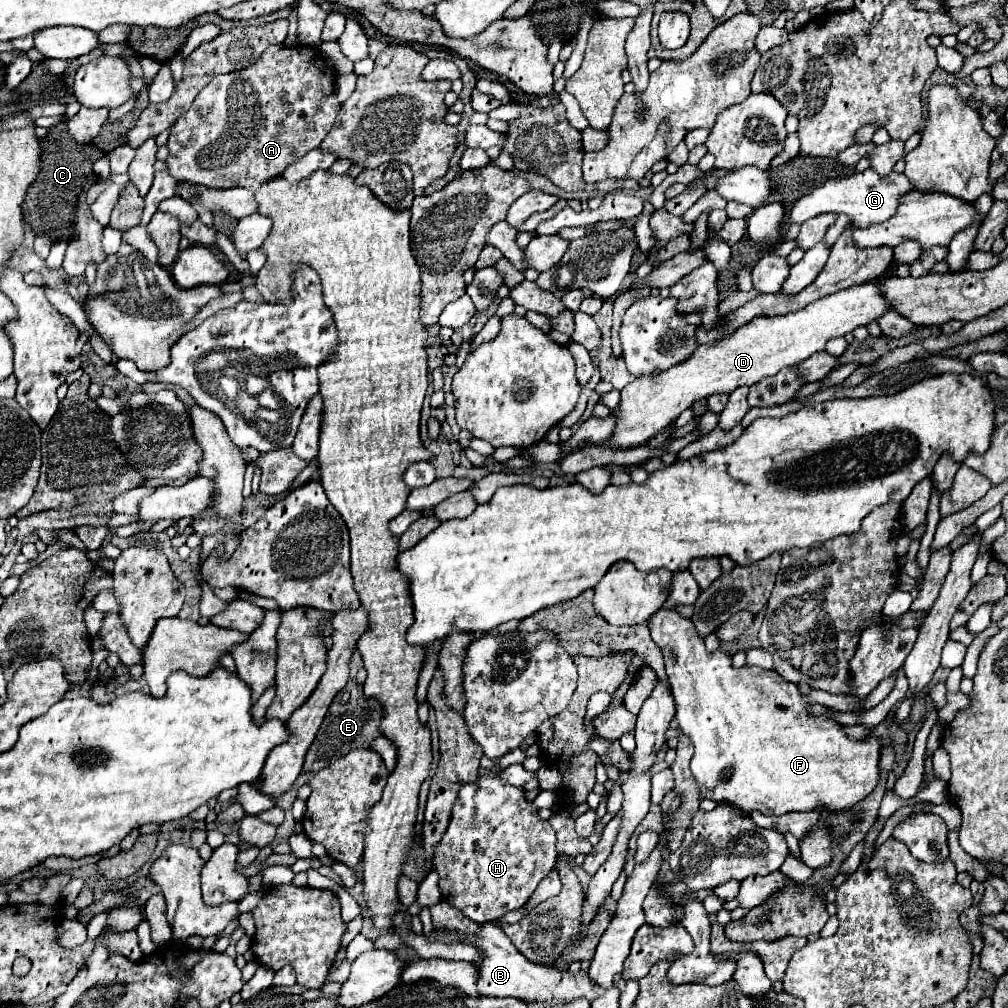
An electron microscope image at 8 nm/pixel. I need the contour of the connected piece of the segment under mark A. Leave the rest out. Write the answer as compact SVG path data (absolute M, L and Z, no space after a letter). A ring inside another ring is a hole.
M271 44L263 54L261 58L251 64L249 68L243 68L243 70L237 70L237 72L229 72L229 74L221 74L221 76L215 76L205 88L203 92L197 94L195 102L191 104L191 108L169 128L169 140L167 140L167 148L169 148L169 156L165 160L167 164L167 170L169 174L175 178L175 180L183 180L183 182L191 182L191 184L201 184L201 186L207 186L207 188L235 188L235 186L241 186L241 188L247 188L247 190L257 190L261 182L273 178L273 176L279 176L281 172L285 172L285 168L289 164L293 164L293 160L299 160L303 158L309 150L313 148L319 148L319 144L323 142L323 138L329 134L329 130L333 128L333 122L337 118L337 112L341 110L341 102L337 100L337 94L335 94L335 76L331 72L327 72L327 64L325 60L321 58L321 52L315 48L315 46L285 46L285 44Z

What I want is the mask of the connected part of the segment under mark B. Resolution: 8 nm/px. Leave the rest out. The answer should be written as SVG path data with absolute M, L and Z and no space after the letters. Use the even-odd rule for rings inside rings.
M479 924L477 934L469 934L469 936L459 936L459 932L447 930L447 928L433 928L433 932L427 936L429 942L443 942L443 944L453 944L453 942L461 942L461 944L471 944L481 952L481 962L475 964L477 966L477 990L483 996L513 996L519 998L523 1002L543 1002L543 1000L555 1000L555 1004L567 1004L573 1002L579 996L585 996L587 1000L593 1000L597 996L601 996L601 988L595 986L589 976L585 972L579 972L575 976L571 976L569 972L557 972L549 966L541 966L541 964L533 964L529 960L525 960L525 956L519 954L519 950L511 944L511 940L493 924Z

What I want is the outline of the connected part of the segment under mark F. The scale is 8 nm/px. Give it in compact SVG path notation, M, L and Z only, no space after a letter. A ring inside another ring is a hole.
M675 610L655 612L647 626L653 642L665 656L665 670L669 684L673 684L671 688L677 706L675 722L695 748L691 772L699 784L701 798L731 802L745 812L759 810L763 814L809 812L817 806L839 812L863 800L875 788L879 778L877 764L881 740L875 740L873 736L849 740L841 726L831 718L811 718L807 714L807 702L801 700L797 686L783 680L775 670L755 666L733 668L731 658L725 652L717 650L707 654L693 624Z

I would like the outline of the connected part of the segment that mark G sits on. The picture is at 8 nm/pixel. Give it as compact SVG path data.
M865 170L847 178L839 178L839 180L829 180L825 182L821 188L815 188L813 192L805 194L799 198L799 202L793 206L793 214L791 218L797 220L797 224L801 226L803 222L807 222L809 218L815 218L823 212L835 212L835 214L847 214L851 216L851 224L855 228L867 228L871 224L877 222L885 222L887 218L891 218L901 202L901 196L915 192L915 184L905 176L905 174L897 174L891 172L885 178L879 178L873 170Z

